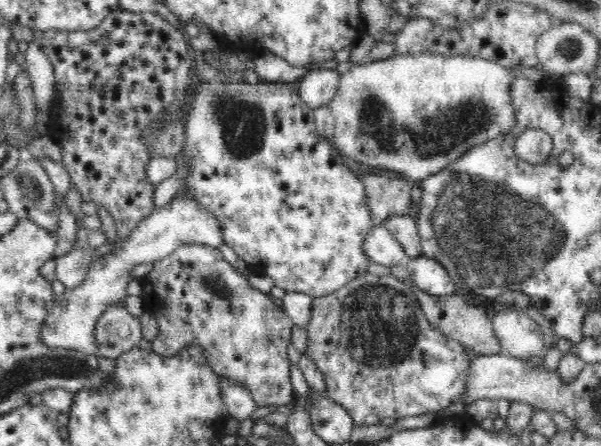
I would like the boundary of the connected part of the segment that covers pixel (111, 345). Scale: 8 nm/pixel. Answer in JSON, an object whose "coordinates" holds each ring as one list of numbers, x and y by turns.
{"coordinates":[[124,302,108,306,96,322,94,339,99,357,118,359,134,346,145,344,140,319,126,311]]}

